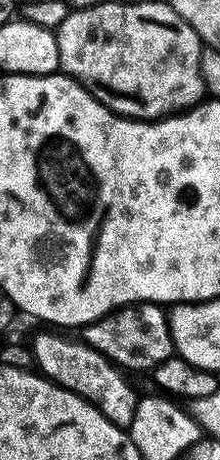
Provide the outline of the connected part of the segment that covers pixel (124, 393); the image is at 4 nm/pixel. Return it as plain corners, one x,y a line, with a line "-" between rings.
45,335
31,343
31,350
40,374
95,405
95,409
99,409
103,417
111,420
116,427
127,429
131,421
135,421
138,392
133,392
132,385
121,376
124,374
116,364
99,354
94,347
84,341
75,343
71,339
60,339
57,335

